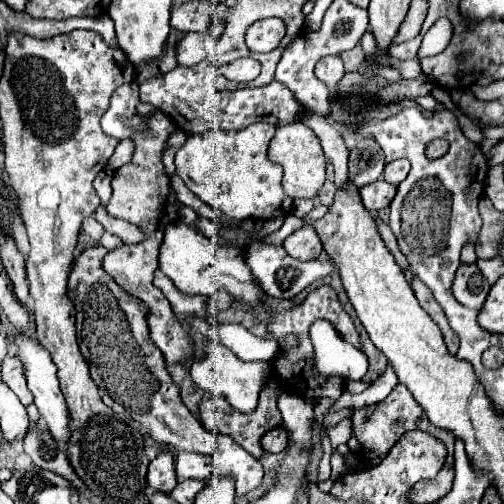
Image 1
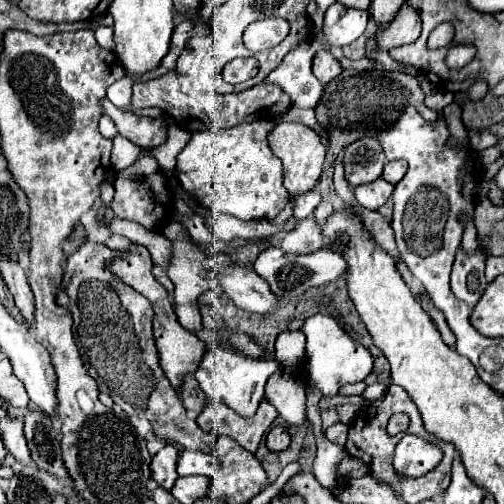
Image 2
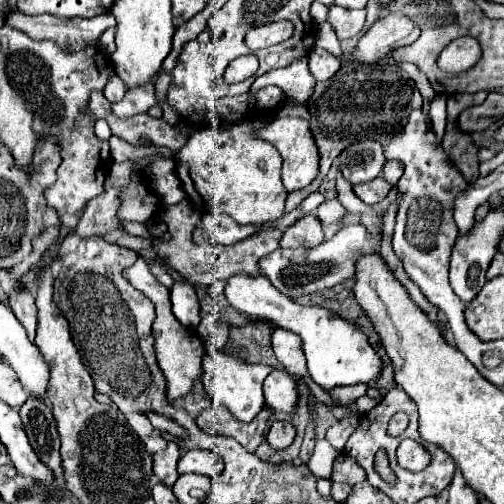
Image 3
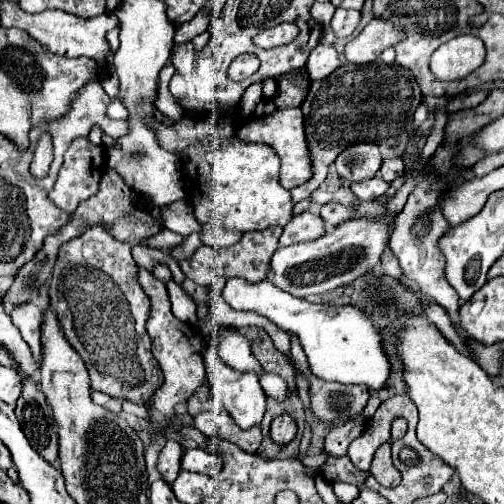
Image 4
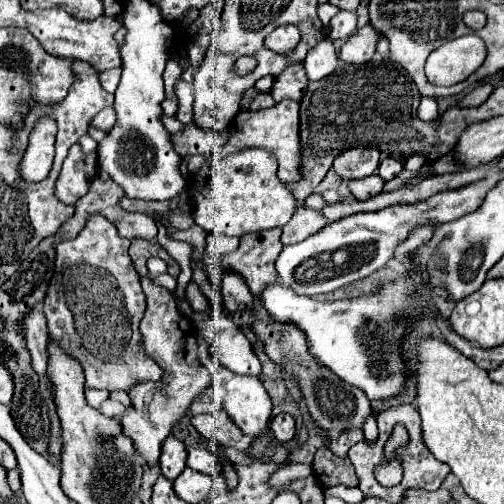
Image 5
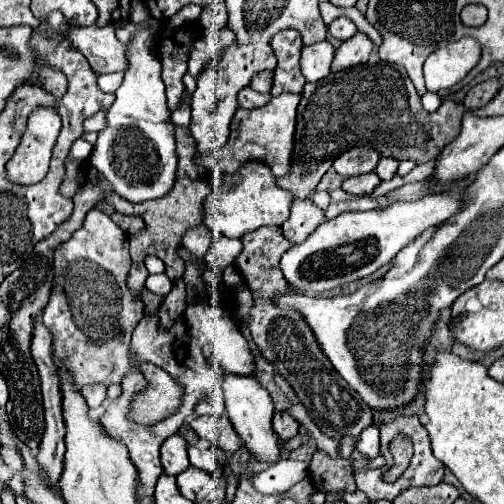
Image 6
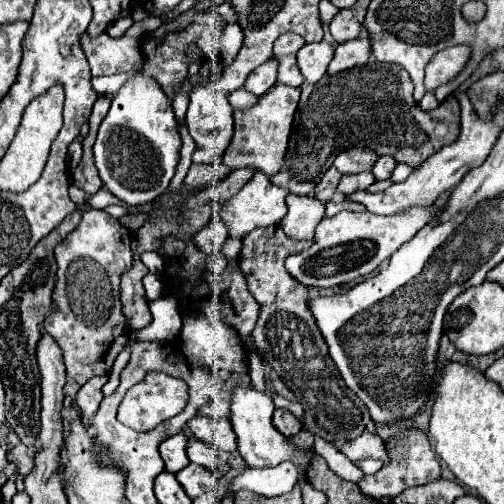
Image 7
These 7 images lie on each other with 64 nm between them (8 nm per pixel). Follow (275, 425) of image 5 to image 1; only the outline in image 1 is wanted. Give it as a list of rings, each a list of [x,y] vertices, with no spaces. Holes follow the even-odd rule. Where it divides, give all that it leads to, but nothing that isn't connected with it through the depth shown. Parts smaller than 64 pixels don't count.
[[[282,426],[266,432],[266,434],[260,438],[262,450],[264,450],[264,452],[272,452],[272,454],[284,452],[286,444],[288,444],[288,432],[286,432]]]

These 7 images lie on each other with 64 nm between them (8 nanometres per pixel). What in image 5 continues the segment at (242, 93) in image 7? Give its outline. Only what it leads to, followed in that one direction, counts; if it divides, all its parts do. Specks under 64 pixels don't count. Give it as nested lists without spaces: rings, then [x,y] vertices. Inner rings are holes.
[[[260,92],[256,98],[254,98],[254,102],[250,104],[250,110],[252,112],[256,112],[256,110],[264,110],[264,108],[272,108],[276,102],[272,100],[272,96],[270,94],[264,94],[264,92]]]

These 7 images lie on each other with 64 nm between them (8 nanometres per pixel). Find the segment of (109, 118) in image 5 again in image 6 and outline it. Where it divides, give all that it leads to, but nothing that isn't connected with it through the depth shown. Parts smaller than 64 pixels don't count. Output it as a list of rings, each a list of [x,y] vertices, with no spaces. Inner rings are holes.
[[[100,110],[83,124],[84,132],[99,132],[106,127],[106,111]]]

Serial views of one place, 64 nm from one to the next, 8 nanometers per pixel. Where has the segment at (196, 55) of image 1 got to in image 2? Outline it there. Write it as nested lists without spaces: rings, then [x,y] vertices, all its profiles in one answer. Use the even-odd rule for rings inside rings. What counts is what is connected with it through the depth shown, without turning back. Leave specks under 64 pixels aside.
[[[184,46],[182,54],[180,54],[180,58],[178,58],[178,66],[176,66],[176,70],[178,70],[180,74],[186,74],[186,70],[188,70],[190,64],[192,64],[192,60],[194,60],[194,52],[192,52],[188,46]]]

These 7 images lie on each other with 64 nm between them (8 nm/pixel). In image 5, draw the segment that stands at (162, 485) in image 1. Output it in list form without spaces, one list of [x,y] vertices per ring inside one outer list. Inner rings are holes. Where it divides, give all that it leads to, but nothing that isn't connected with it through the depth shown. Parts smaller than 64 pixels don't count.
[[[166,438],[160,454],[160,468],[168,480],[174,480],[186,468],[186,446],[176,438]]]

